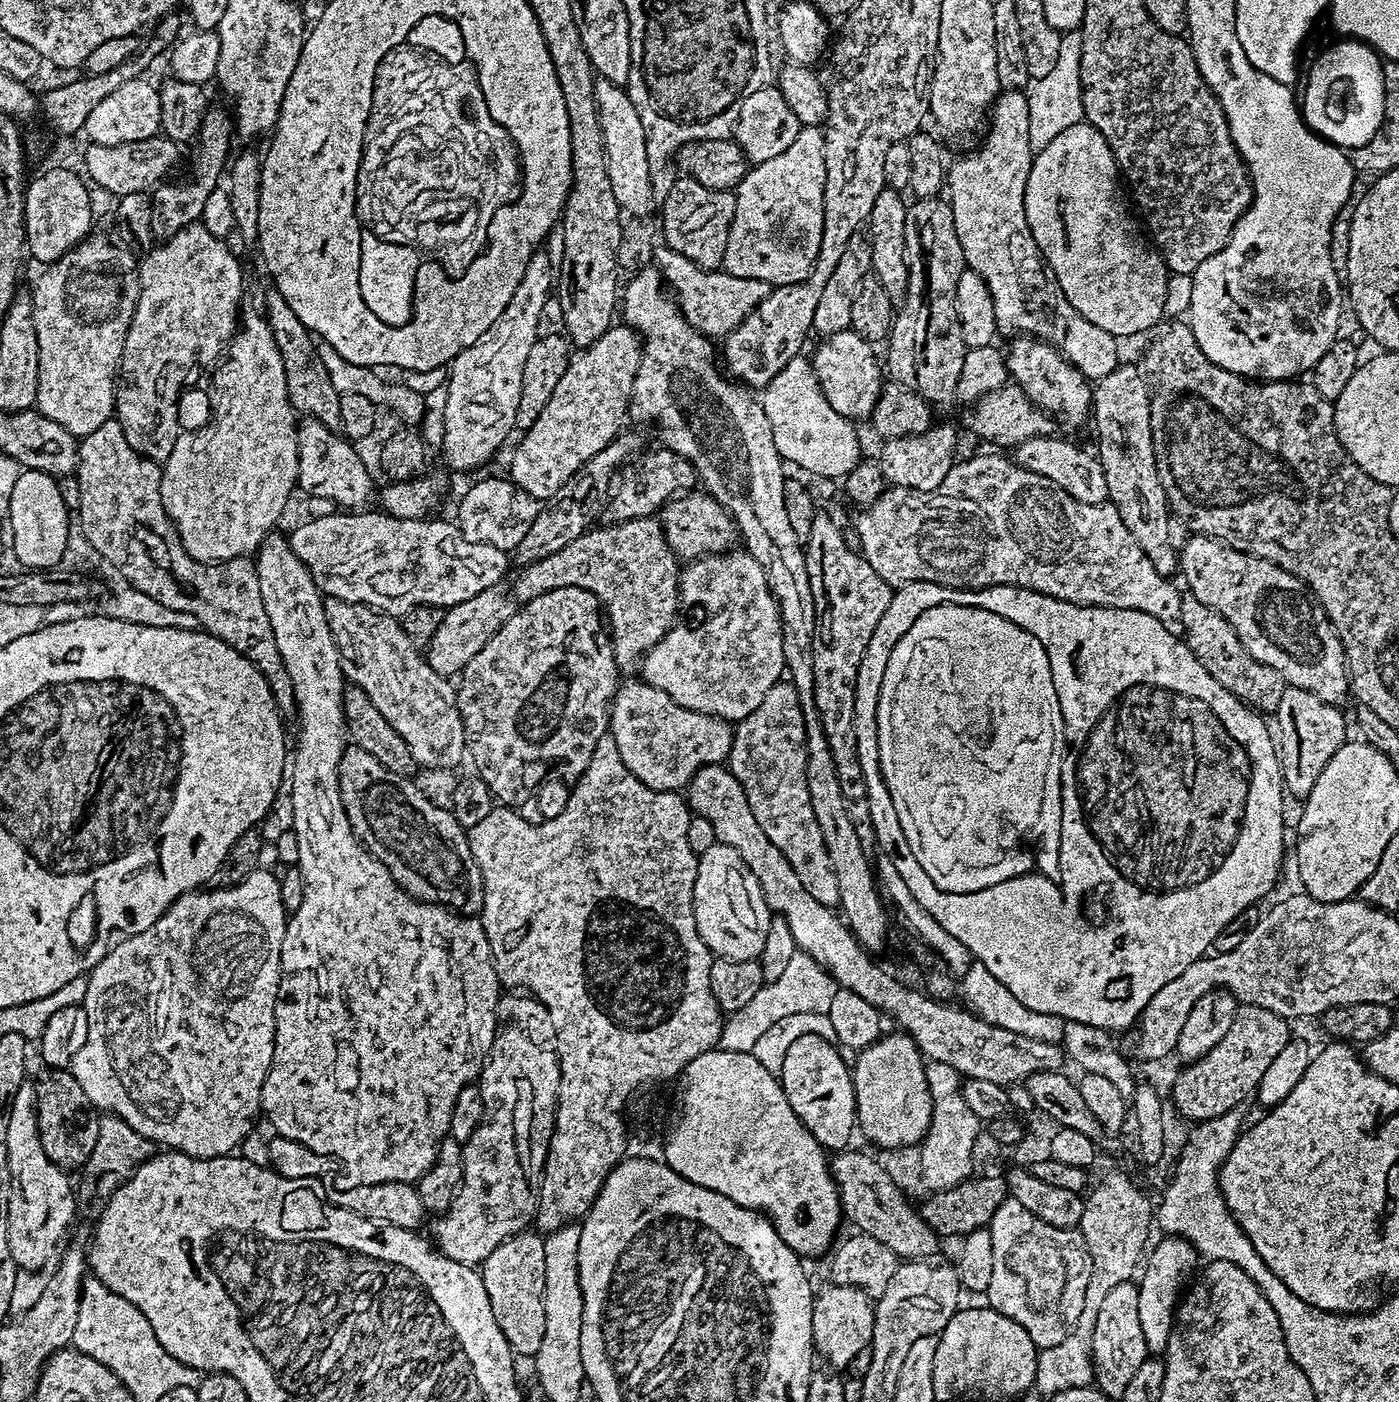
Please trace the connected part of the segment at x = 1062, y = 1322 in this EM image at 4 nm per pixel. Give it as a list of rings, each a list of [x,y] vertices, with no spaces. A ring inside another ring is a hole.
[[[1006,1199],[988,1225],[990,1242],[994,1242],[994,1270],[986,1293],[987,1307],[1018,1322],[1036,1344],[1037,1349],[1058,1346],[1078,1322],[1086,1302],[1092,1259],[1086,1238],[1080,1231],[1058,1238],[1060,1230],[1042,1222],[1022,1202]]]

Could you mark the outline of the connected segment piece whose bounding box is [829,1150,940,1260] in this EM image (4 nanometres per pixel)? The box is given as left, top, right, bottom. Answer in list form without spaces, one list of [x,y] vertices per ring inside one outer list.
[[[840,1150],[831,1157],[829,1168],[839,1190],[841,1213],[857,1227],[859,1233],[877,1238],[889,1246],[902,1260],[931,1259],[940,1238],[920,1216],[919,1209],[909,1195],[896,1186],[886,1173],[884,1164],[876,1161],[868,1152]]]

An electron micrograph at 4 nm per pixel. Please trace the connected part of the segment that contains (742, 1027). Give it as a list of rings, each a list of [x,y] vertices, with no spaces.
[[[797,954],[788,963],[787,969],[783,971],[782,978],[778,978],[776,982],[765,983],[764,988],[758,990],[758,994],[754,994],[754,998],[750,998],[750,1002],[746,1002],[746,1006],[742,1006],[742,1010],[731,1013],[723,1021],[718,1046],[727,1052],[751,1052],[757,1039],[770,1026],[776,1025],[782,1018],[789,1017],[790,1014],[826,1015],[830,1010],[830,1002],[834,1002],[834,994],[836,993],[837,987],[836,980],[814,958]]]

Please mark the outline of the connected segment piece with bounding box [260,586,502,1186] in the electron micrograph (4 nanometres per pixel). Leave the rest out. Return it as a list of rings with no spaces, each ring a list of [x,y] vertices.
[[[265,586],[262,590],[262,602],[266,606],[266,614],[270,618],[270,626],[274,629],[274,642],[278,642],[278,654],[282,654],[282,662],[286,666],[286,672],[290,674],[290,680],[294,686],[297,705],[298,719],[300,718],[300,741],[297,742],[296,748],[294,744],[294,755],[290,760],[290,784],[292,780],[292,809],[290,815],[292,817],[291,835],[296,836],[298,840],[299,857],[297,865],[304,879],[304,901],[302,906],[298,906],[298,910],[291,913],[287,917],[284,925],[284,937],[282,938],[282,950],[280,951],[280,994],[276,997],[276,1005],[274,1006],[274,1022],[276,1029],[274,1030],[274,1046],[276,1053],[272,1059],[270,1070],[266,1074],[266,1082],[262,1086],[262,1094],[260,1095],[260,1107],[266,1113],[268,1112],[268,1120],[273,1124],[275,1135],[285,1136],[294,1142],[298,1142],[302,1146],[306,1146],[310,1150],[314,1150],[317,1154],[325,1158],[333,1156],[336,1160],[341,1160],[345,1164],[344,1172],[350,1178],[348,1180],[350,1186],[354,1185],[376,1185],[382,1182],[402,1181],[404,1183],[417,1183],[424,1176],[426,1170],[430,1170],[430,1166],[435,1162],[436,1155],[440,1149],[440,1143],[444,1137],[449,1135],[451,1130],[451,1115],[454,1114],[454,1102],[458,1102],[458,1094],[462,1094],[462,1090],[468,1084],[476,1084],[480,1079],[481,1072],[484,1071],[484,1065],[489,1054],[492,1053],[492,1043],[496,1037],[496,1004],[502,995],[502,985],[498,974],[494,970],[494,962],[492,961],[492,951],[490,950],[490,942],[486,938],[486,930],[479,919],[474,916],[461,916],[441,904],[427,904],[424,900],[415,900],[410,893],[401,888],[400,884],[390,874],[390,870],[386,870],[386,866],[382,861],[376,859],[375,855],[365,845],[360,843],[356,836],[355,830],[350,826],[350,818],[346,816],[346,810],[342,804],[342,794],[340,793],[340,763],[342,762],[343,754],[346,748],[349,747],[350,737],[347,726],[347,715],[344,711],[344,698],[346,693],[346,677],[344,674],[344,661],[340,659],[340,651],[334,642],[334,634],[328,625],[326,618],[326,610],[324,609],[324,596],[320,589],[315,591],[279,591],[275,586]]]

